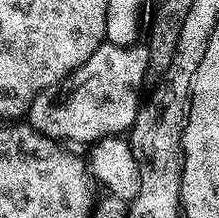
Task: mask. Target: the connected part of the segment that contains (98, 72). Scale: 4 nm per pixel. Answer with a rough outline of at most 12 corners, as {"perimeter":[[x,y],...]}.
{"perimeter":[[104,41],[29,124],[59,143],[125,134],[149,48]]}

